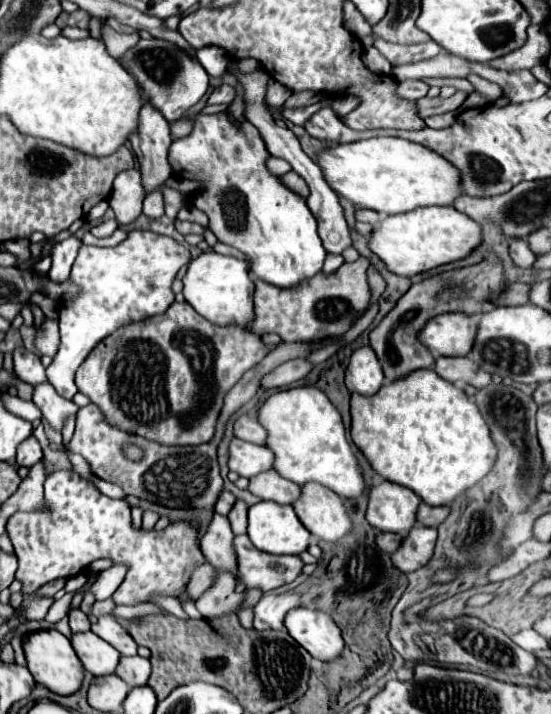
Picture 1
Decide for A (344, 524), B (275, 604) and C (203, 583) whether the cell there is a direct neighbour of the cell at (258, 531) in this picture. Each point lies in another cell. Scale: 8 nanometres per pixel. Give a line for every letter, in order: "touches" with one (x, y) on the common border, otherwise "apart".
A: touches (301, 522)
B: apart
C: apart

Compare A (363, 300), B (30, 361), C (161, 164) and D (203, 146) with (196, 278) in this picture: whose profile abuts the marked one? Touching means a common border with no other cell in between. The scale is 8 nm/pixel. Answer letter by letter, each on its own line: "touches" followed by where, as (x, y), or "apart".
A: touches (253, 304)
B: apart
C: apart
D: touches (250, 271)

